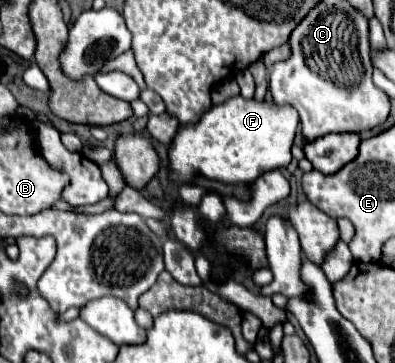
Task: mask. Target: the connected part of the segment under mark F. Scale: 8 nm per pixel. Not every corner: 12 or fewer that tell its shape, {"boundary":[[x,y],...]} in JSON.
{"boundary":[[235,95],[183,125],[171,181],[253,183],[287,167],[291,105]]}

